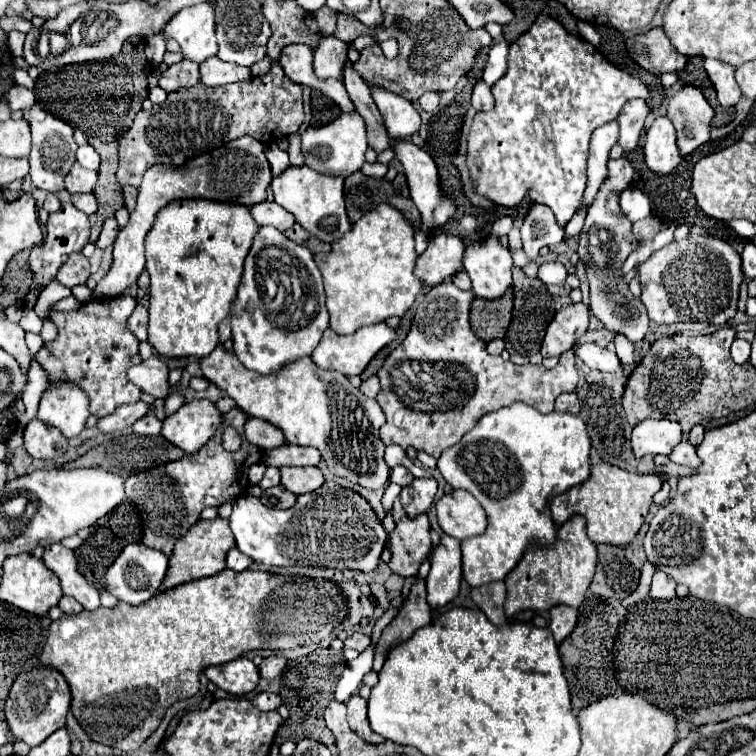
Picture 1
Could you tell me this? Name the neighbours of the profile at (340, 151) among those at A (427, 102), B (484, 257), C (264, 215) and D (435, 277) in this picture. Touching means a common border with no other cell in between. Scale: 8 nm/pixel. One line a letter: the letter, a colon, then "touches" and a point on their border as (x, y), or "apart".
A: apart
B: apart
C: apart
D: apart

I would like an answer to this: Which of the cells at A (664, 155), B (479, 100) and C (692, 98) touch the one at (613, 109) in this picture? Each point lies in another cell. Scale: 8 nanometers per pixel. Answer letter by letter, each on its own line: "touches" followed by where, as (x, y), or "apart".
A: apart
B: touches (494, 101)
C: apart

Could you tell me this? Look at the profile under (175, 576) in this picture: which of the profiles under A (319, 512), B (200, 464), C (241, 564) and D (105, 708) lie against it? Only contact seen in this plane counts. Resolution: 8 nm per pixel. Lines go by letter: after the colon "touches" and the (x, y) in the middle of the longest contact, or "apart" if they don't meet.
A: touches (231, 532)
B: touches (181, 536)
C: touches (226, 556)
D: touches (193, 580)

